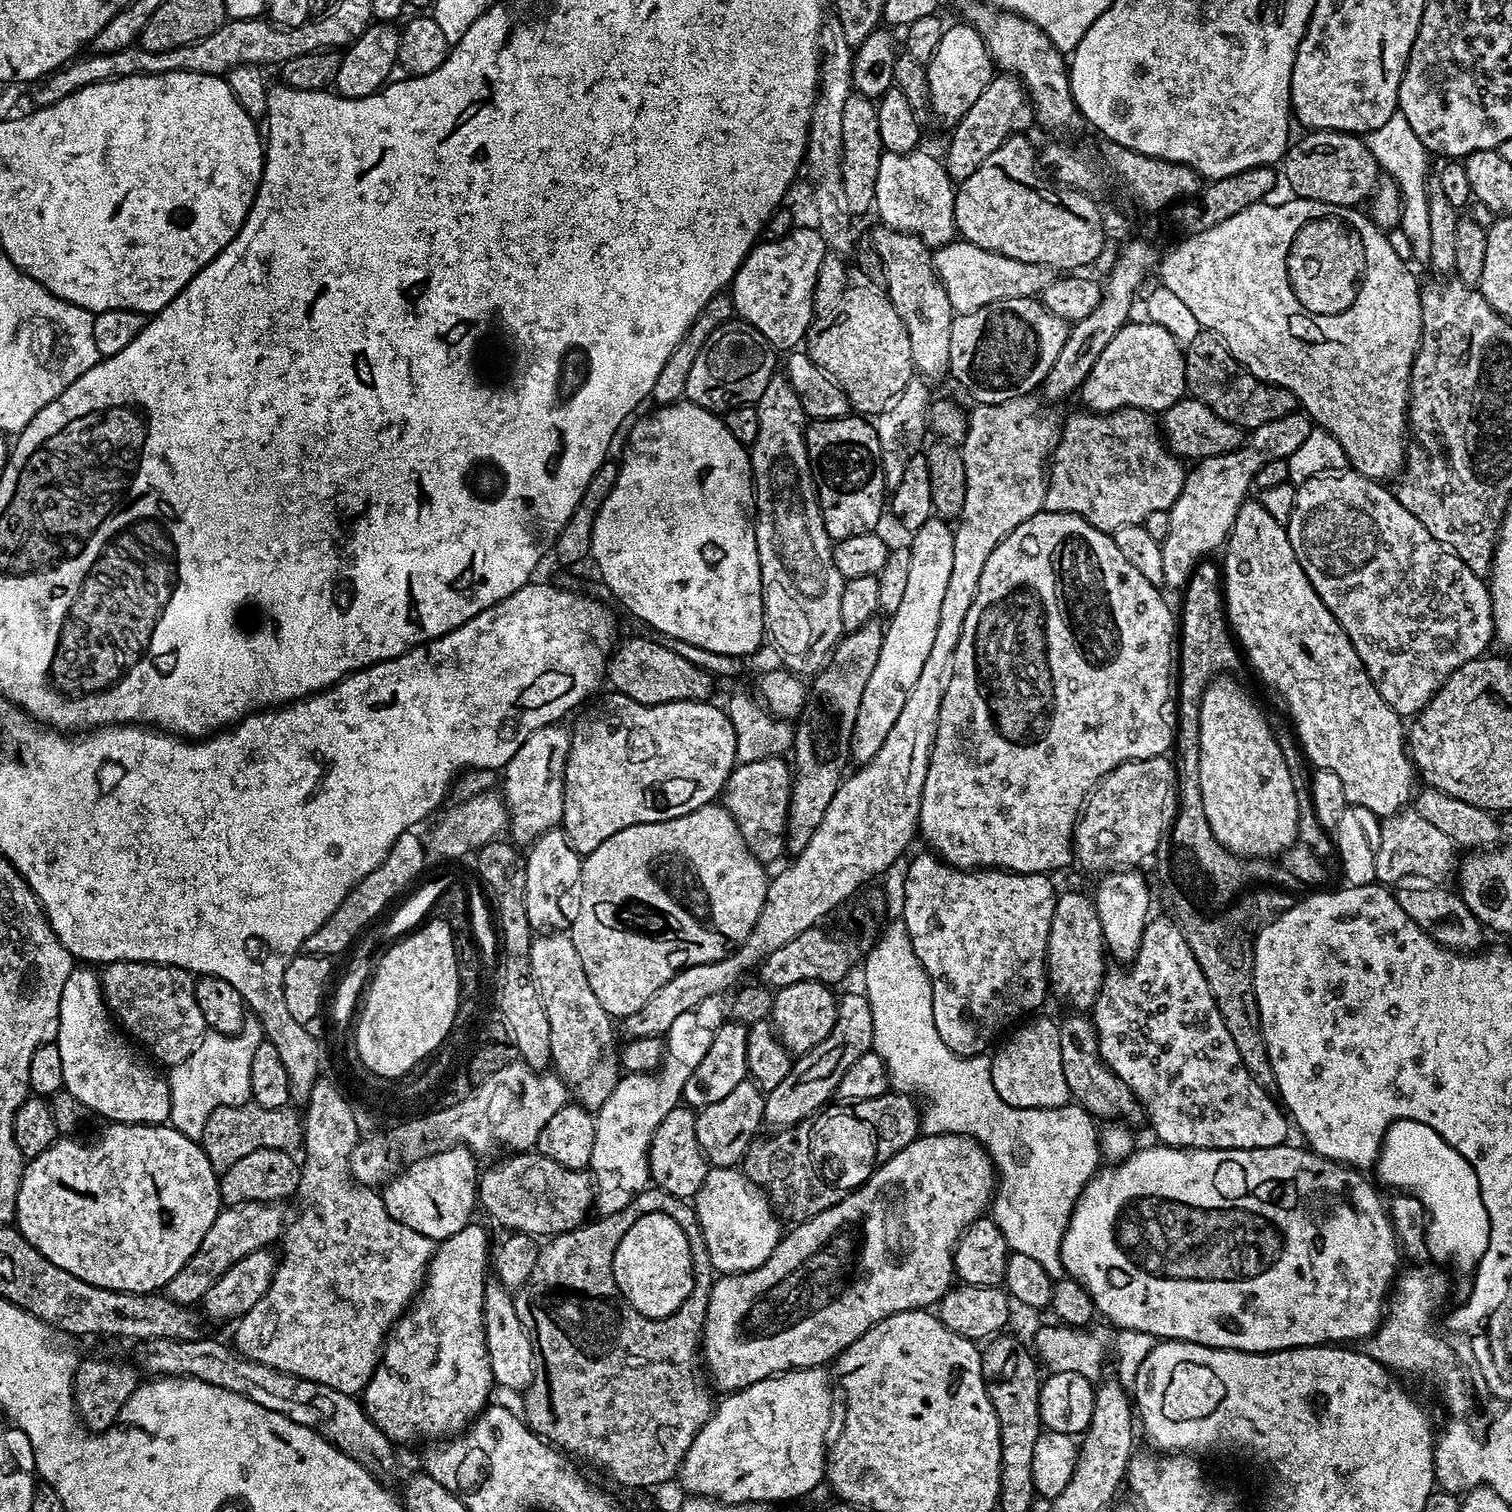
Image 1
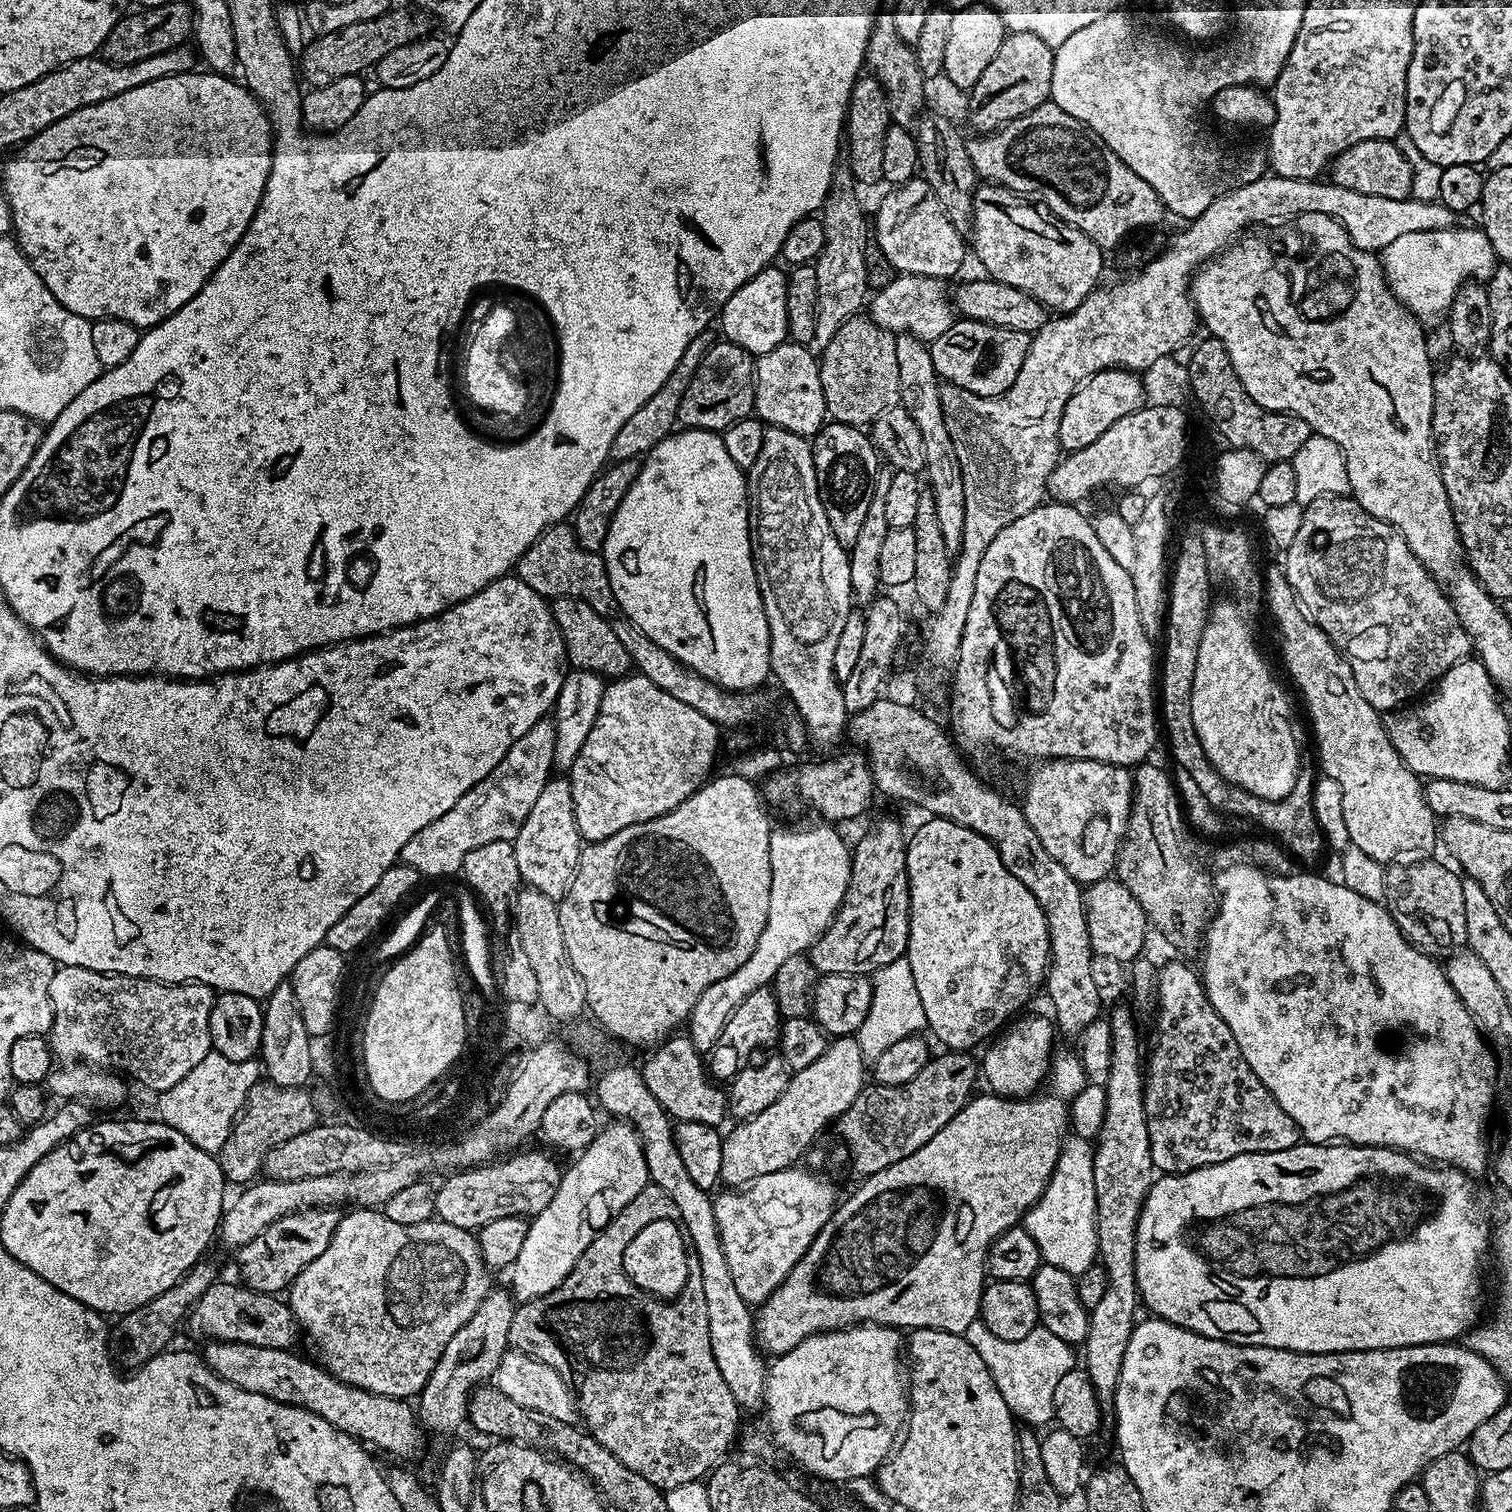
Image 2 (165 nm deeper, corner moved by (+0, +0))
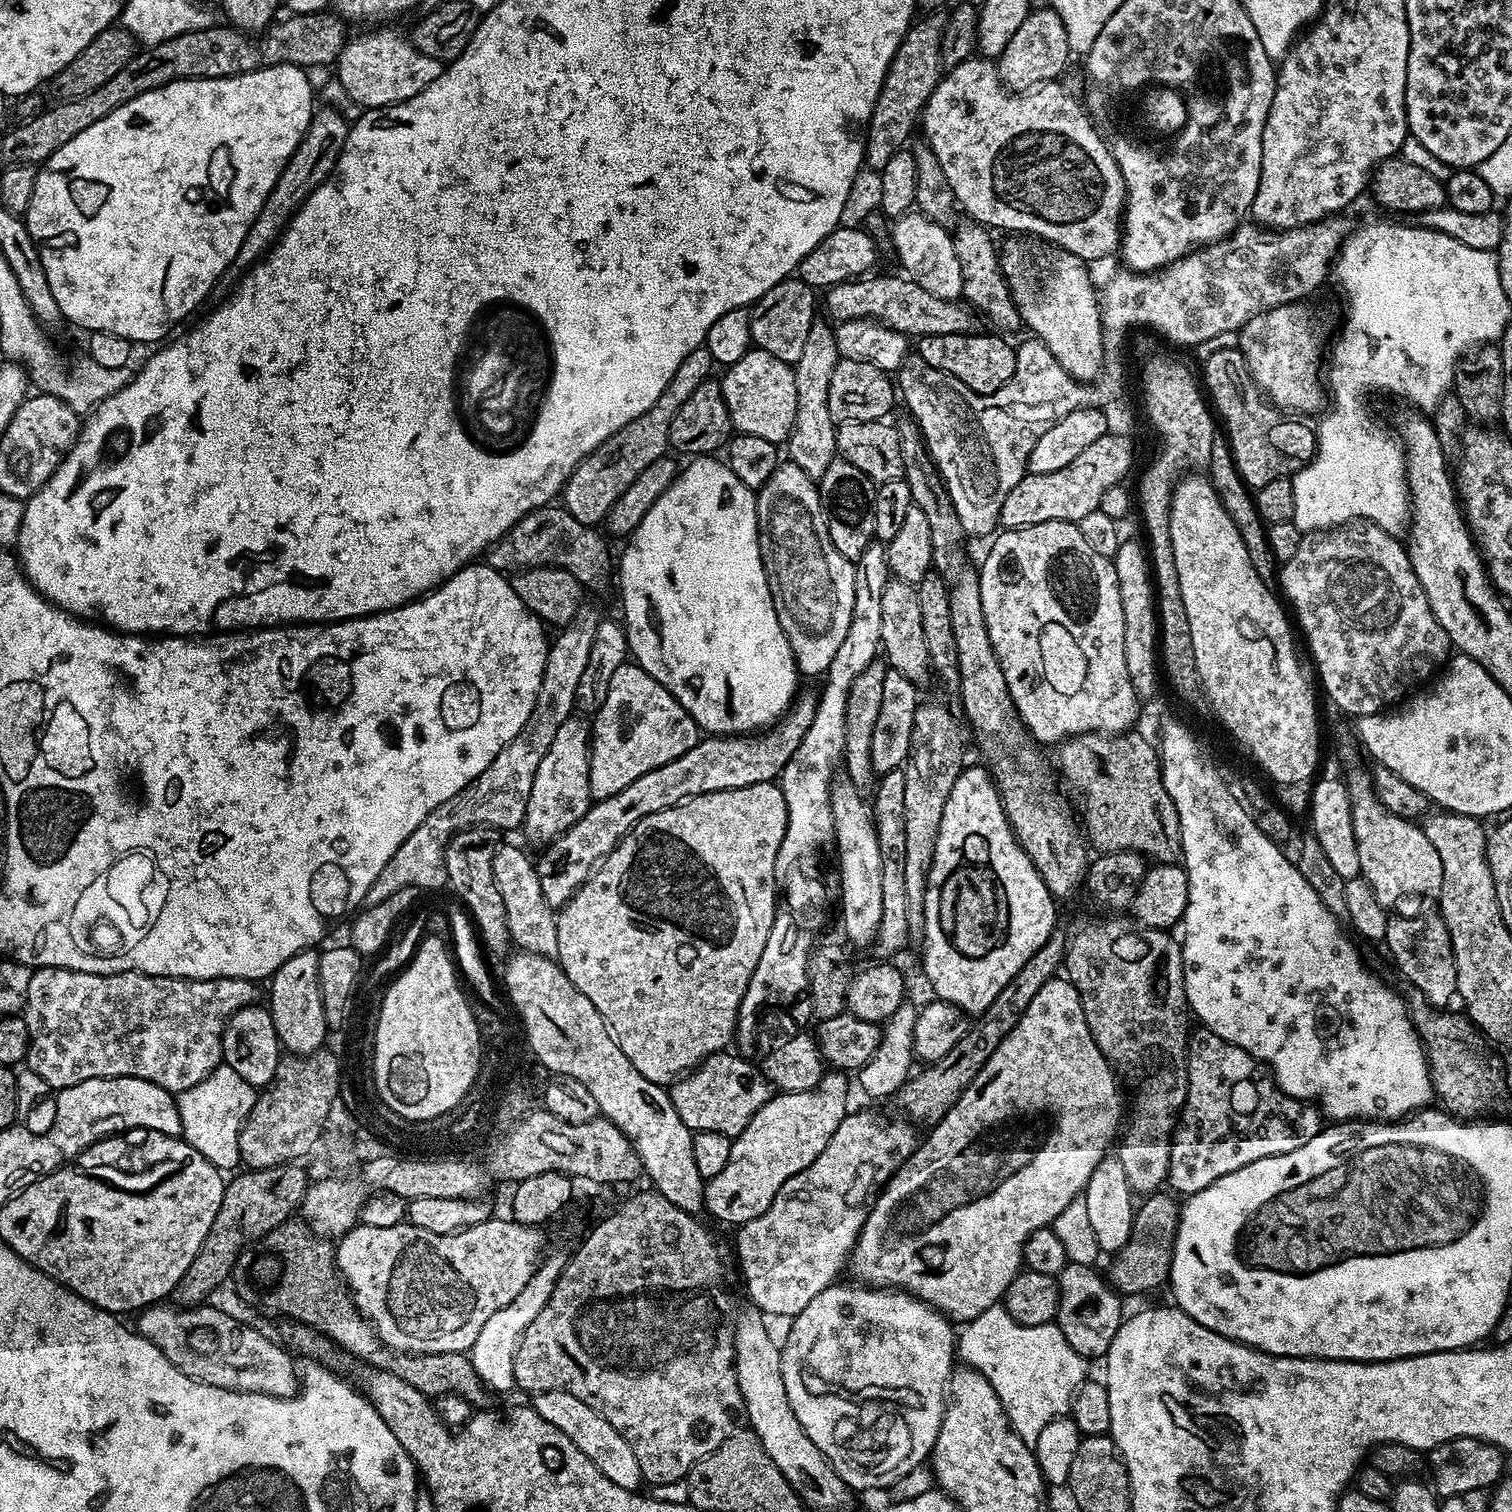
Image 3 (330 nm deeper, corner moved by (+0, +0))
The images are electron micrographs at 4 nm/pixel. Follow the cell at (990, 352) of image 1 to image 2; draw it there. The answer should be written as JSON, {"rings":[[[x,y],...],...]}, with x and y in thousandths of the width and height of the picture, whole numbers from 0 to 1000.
{"rings":[[[635,210],[626,221],[616,226],[618,245],[624,254],[630,254],[647,262],[661,262],[671,255],[673,245],[676,245],[676,239],[679,239],[681,224],[679,220]]]}

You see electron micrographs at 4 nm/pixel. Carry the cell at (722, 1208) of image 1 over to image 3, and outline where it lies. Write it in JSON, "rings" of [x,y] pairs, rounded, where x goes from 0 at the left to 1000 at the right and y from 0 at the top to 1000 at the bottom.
{"rings":[[[562,735],[554,747],[552,747],[552,753],[549,753],[546,761],[544,761],[544,763],[541,763],[533,774],[517,782],[517,787],[515,787],[515,790],[512,790],[512,795],[509,795],[509,800],[486,813],[487,831],[489,833],[492,852],[497,859],[495,860],[503,868],[509,871],[525,872],[533,866],[533,864],[536,864],[536,860],[541,858],[544,853],[554,849],[555,844],[553,843],[559,841],[563,825],[569,818],[575,794],[603,765],[603,761],[606,758],[606,747],[603,743],[595,741],[582,741],[577,735]]]}

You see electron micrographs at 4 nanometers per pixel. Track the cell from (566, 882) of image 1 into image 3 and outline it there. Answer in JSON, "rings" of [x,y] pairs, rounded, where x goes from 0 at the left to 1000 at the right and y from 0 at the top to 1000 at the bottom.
{"rings":[[[379,472],[372,478],[369,485],[366,485],[366,491],[364,491],[364,496],[358,501],[356,506],[356,512],[353,512],[353,520],[351,520],[351,528],[348,530],[348,538],[345,546],[353,558],[362,560],[368,556],[393,530],[390,525],[390,501],[392,501],[392,482],[386,473]]]}

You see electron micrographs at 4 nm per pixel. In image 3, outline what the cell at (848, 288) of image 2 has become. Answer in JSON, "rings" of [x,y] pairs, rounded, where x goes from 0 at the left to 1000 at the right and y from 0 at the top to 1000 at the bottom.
{"rings":[[[540,210],[536,216],[536,224],[533,224],[530,237],[528,237],[525,242],[526,244],[525,255],[528,255],[528,274],[525,274],[525,282],[520,292],[521,304],[528,308],[536,317],[540,319],[544,316],[544,313],[546,313],[546,308],[549,308],[549,306],[554,302],[553,283],[549,276],[548,268],[549,247],[552,247],[554,237],[553,221],[551,215],[547,211]]]}

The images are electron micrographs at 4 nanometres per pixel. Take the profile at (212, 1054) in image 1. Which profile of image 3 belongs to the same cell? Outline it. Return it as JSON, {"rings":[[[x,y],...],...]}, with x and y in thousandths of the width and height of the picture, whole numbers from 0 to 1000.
{"rings":[[[147,702],[141,709],[136,710],[134,716],[126,718],[126,721],[116,725],[119,751],[142,772],[146,774],[157,772],[159,770],[157,753],[170,724],[170,720],[163,716],[163,713],[157,710],[157,708]]]}

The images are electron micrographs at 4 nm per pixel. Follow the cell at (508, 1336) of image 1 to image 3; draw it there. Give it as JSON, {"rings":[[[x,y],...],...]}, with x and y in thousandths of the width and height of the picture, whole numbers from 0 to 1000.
{"rings":[[[364,919],[354,921],[351,929],[356,935],[358,935],[358,938],[361,938],[361,940],[364,940],[364,943],[372,946],[372,948],[374,948],[374,951],[377,951],[377,954],[380,954],[380,956],[382,956],[382,959],[385,959],[385,962],[388,962],[388,964],[390,964],[390,967],[393,967],[393,970],[396,970],[396,972],[403,978],[403,980],[417,987],[424,983],[422,964],[419,964],[419,959],[417,959],[417,954],[414,954],[414,951],[411,951],[411,948],[409,948],[409,946],[406,946],[406,943],[403,943],[398,935],[388,930],[385,925],[380,925],[380,922],[372,919]]]}

